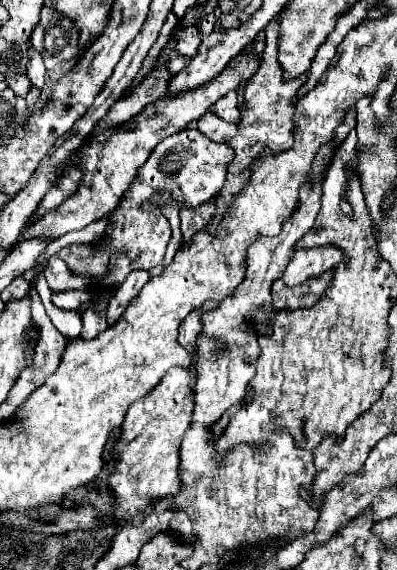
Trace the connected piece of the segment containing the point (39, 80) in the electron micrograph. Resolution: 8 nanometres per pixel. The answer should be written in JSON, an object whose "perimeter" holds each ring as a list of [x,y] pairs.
{"perimeter":[[[30,45],[30,61],[28,61],[28,79],[32,81],[34,87],[42,89],[46,83],[46,67],[42,63],[42,57],[34,51],[34,47]]]}

